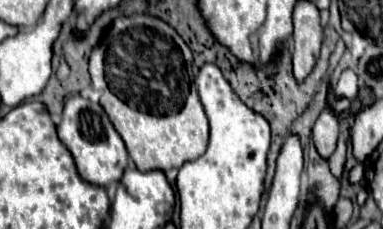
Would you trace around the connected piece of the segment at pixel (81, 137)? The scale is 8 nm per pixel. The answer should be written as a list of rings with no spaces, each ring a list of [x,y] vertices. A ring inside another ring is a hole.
[[[72,95],[64,105],[62,123],[58,125],[58,137],[72,153],[78,175],[84,181],[98,187],[108,187],[110,183],[118,183],[122,179],[122,173],[128,165],[128,153],[126,153],[122,137],[112,127],[100,103],[92,103],[90,99],[82,95]]]

